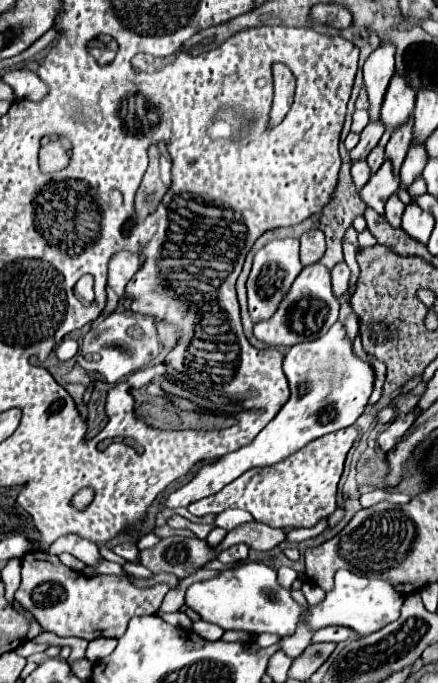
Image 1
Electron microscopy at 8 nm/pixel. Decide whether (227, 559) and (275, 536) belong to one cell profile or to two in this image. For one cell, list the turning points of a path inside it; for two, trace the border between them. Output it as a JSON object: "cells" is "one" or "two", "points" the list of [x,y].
{"cells":"two","points":[[224,547],[230,548],[231,546],[243,543],[246,544],[250,549]]}

